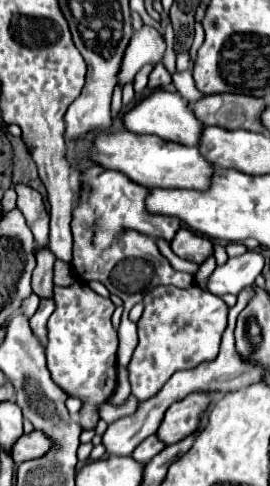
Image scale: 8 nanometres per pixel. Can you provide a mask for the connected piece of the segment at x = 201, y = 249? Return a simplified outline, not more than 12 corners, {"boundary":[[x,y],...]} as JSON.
{"boundary":[[179,229],[171,243],[177,257],[201,265],[213,241]]}

